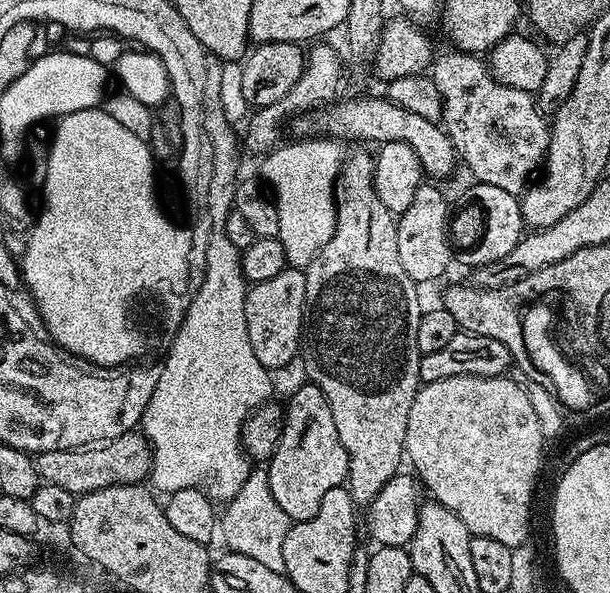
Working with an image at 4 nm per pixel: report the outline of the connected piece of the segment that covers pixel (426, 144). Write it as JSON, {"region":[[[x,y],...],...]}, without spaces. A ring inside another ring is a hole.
{"region":[[[346,98],[335,100],[321,107],[313,116],[297,119],[299,135],[329,136],[335,140],[347,138],[350,144],[381,144],[383,142],[403,142],[420,156],[422,173],[427,179],[446,178],[456,166],[456,155],[452,140],[439,123],[424,120],[417,112],[408,112],[400,104],[392,104],[389,98]]]}

